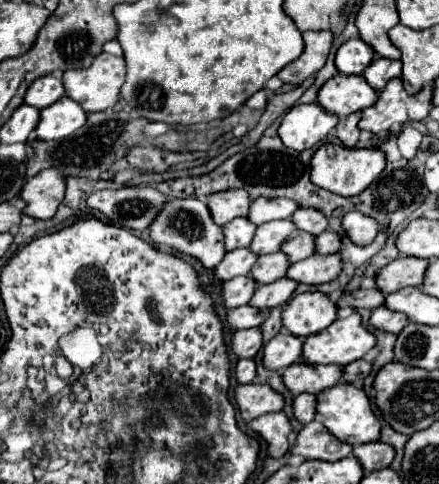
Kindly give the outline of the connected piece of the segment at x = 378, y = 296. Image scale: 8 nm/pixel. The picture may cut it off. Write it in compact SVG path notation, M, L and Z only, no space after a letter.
M374 287L374 289L358 289L348 297L348 305L360 309L360 307L368 307L368 309L376 309L378 305L384 303L382 293Z

